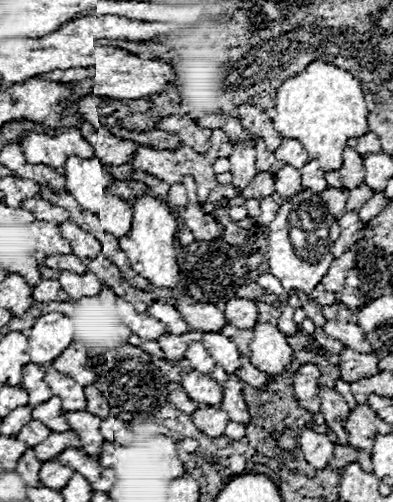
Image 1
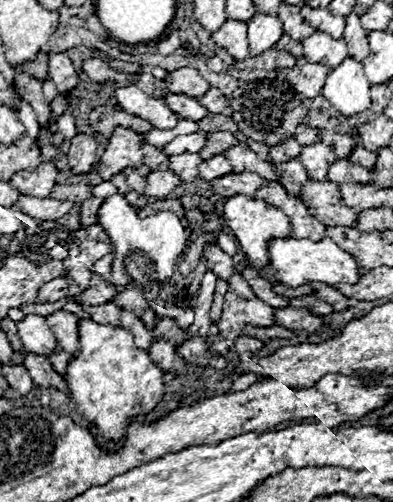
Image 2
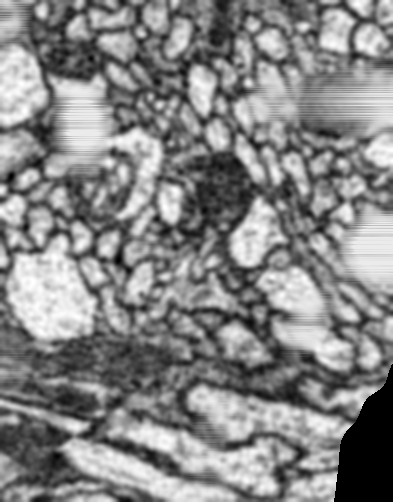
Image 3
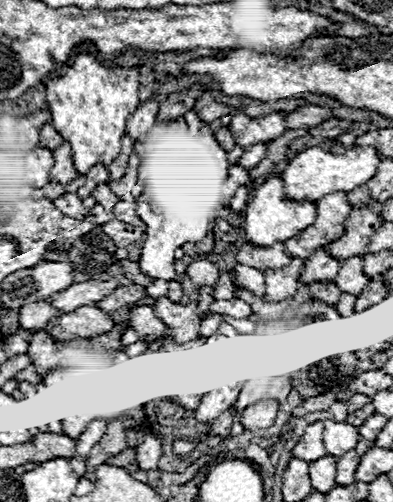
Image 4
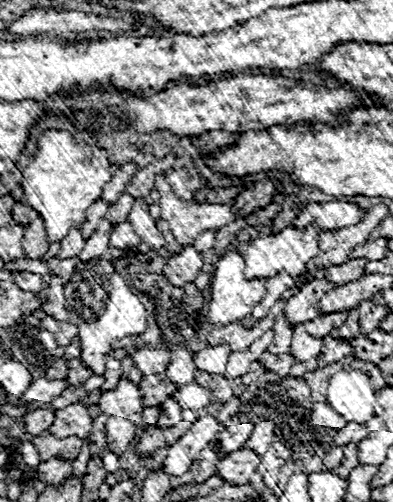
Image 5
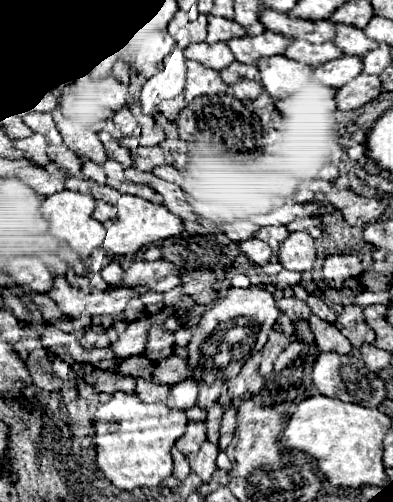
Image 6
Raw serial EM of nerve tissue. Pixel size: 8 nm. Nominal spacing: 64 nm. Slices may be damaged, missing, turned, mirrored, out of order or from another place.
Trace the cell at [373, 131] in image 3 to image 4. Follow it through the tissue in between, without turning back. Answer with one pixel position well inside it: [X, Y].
[370, 383]

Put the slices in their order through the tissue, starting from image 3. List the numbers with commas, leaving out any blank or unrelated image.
3, 1, 6, 5, 2, 4

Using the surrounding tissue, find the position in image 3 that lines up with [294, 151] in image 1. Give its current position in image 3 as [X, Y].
[91, 263]

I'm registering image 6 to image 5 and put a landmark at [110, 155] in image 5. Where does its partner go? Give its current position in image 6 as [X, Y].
[102, 403]

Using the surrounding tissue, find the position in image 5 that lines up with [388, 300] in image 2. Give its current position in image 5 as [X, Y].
[335, 201]

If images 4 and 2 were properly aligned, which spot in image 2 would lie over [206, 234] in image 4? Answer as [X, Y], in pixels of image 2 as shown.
[176, 213]

